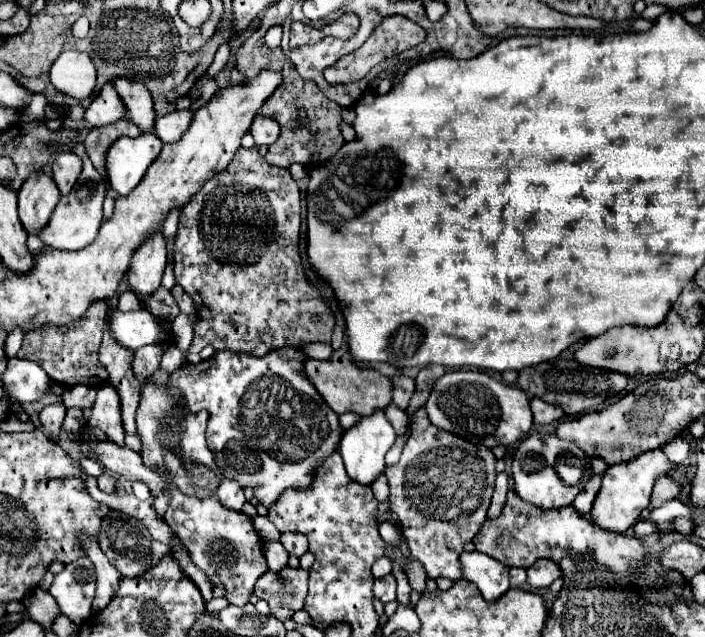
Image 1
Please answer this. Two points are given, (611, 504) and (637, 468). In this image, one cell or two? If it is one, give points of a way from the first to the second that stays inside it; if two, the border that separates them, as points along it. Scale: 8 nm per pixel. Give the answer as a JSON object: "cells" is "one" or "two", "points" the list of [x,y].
{"cells":"one","points":[[621,487]]}

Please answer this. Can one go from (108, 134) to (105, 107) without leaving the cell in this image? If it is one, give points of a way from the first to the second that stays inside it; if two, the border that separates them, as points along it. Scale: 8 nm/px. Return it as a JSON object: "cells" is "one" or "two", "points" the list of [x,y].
{"cells":"two","points":[[90,127],[94,128],[97,126],[104,126],[119,121],[123,118]]}

